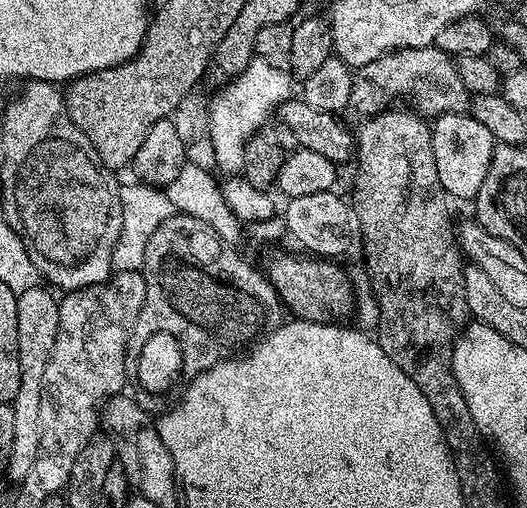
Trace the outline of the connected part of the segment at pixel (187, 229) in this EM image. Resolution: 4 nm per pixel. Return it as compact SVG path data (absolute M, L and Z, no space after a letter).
M175 214L169 216L156 230L156 234L152 234L152 238L148 238L148 250L144 250L144 262L141 266L141 273L146 277L146 301L140 310L140 314L136 318L136 326L134 332L130 336L130 341L126 347L126 379L127 381L139 384L146 392L166 392L169 388L185 385L192 378L192 372L198 372L198 368L206 368L206 364L214 364L214 360L218 360L218 356L222 353L230 352L235 345L242 344L243 340L250 339L255 332L262 330L265 334L278 327L284 320L284 309L282 302L279 300L276 290L270 285L270 281L266 279L261 271L258 272L250 264L242 261L242 256L238 253L237 247L231 246L225 240L221 240L216 234L216 230L212 230L204 222L200 222L200 218L192 218Z

